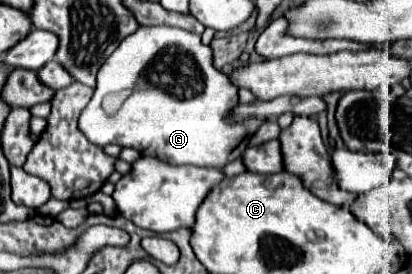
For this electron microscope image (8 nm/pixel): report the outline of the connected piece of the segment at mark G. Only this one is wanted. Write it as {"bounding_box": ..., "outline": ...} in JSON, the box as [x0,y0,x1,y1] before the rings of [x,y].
{"bounding_box":[78,26,266,168],"outline":[[[148,26],[148,28],[138,28],[134,34],[126,36],[120,46],[110,54],[110,58],[100,66],[98,70],[98,82],[96,82],[96,90],[94,90],[94,96],[92,100],[88,102],[88,106],[82,110],[80,118],[78,118],[78,128],[84,132],[84,136],[98,144],[98,146],[106,146],[106,144],[118,144],[122,148],[134,148],[138,150],[142,156],[156,156],[158,160],[164,160],[168,164],[174,164],[174,166],[184,166],[184,164],[190,164],[190,166],[214,166],[214,168],[222,168],[224,164],[240,158],[240,154],[246,150],[248,146],[248,140],[250,136],[266,122],[266,120],[258,120],[258,118],[246,118],[246,120],[232,120],[232,110],[238,106],[238,90],[228,82],[228,84],[212,84],[210,80],[218,80],[222,72],[218,72],[214,66],[212,66],[212,50],[210,46],[204,46],[200,42],[200,36],[198,34],[192,34],[192,32],[186,32],[182,28],[172,28],[172,26]]]}

